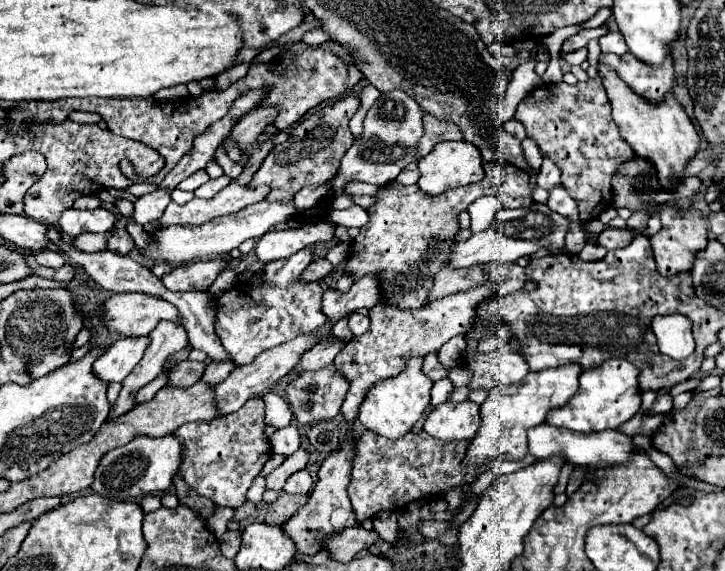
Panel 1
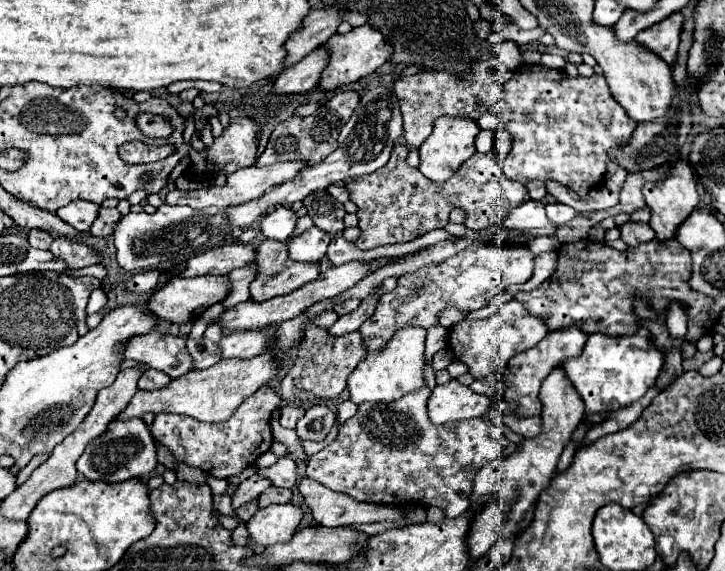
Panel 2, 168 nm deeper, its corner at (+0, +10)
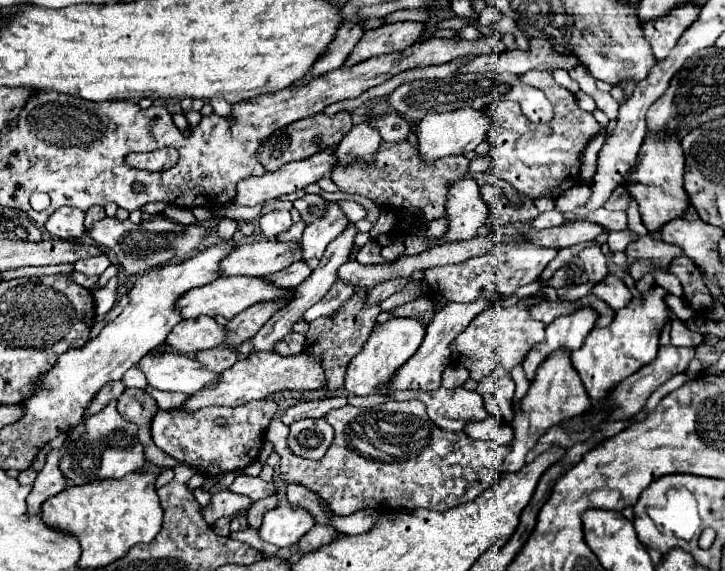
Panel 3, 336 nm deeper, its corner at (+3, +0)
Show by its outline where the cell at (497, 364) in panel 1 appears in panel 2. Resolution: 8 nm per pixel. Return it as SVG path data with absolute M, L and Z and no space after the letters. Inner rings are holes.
M514 299L514 301L504 303L494 315L490 315L486 319L476 319L476 321L464 319L464 321L452 325L448 329L448 345L450 345L452 353L456 355L456 359L466 361L470 373L476 379L482 379L494 371L506 369L508 361L516 353L530 349L540 339L544 339L546 333L548 333L546 319L528 313L528 309ZM450 333L452 333L452 343L450 343Z

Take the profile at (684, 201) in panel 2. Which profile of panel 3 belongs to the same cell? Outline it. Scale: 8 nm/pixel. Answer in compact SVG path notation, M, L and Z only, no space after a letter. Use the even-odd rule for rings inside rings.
M663 133L647 135L639 155L641 157L639 157L637 165L627 175L625 181L629 183L631 197L639 205L643 225L647 227L647 231L651 235L657 235L665 223L683 217L689 207L689 197L683 187L685 157L683 157L683 149L681 149L679 139L677 137L663 137Z

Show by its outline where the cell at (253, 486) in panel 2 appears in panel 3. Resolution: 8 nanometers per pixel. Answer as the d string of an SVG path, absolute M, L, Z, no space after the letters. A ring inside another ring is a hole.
M225 489L211 497L211 505L203 509L203 517L209 525L213 525L217 519L237 515L239 511L247 511L251 505L253 505L253 501L247 495L237 495L229 489Z

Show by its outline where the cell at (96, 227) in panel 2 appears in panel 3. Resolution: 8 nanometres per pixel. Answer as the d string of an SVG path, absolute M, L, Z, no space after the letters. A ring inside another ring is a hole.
M91 207L91 209L87 209L87 213L85 213L85 227L89 229L89 227L93 227L93 223L97 223L97 221L101 221L101 219L105 219L107 215L105 215L105 209L103 207Z

